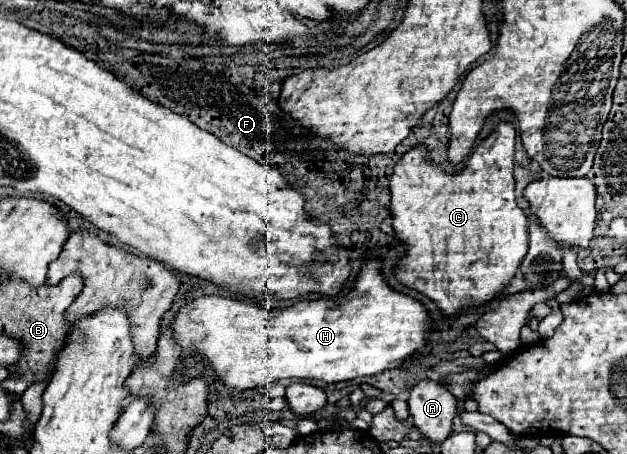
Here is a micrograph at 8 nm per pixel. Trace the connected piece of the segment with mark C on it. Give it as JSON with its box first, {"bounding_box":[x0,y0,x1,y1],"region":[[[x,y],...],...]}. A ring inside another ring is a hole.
{"bounding_box":[390,122,528,318],"region":[[[500,122],[500,126],[474,148],[468,164],[456,176],[434,166],[426,158],[426,148],[416,146],[400,158],[390,178],[392,228],[404,246],[404,256],[396,262],[394,276],[400,284],[436,302],[444,318],[456,318],[464,308],[484,306],[496,298],[508,296],[508,286],[528,252],[528,218],[524,210],[518,208],[512,178],[514,136],[512,124]]]}

